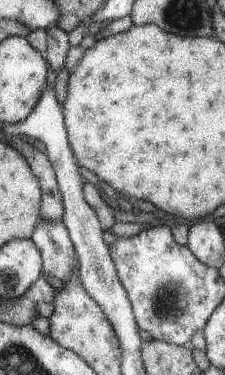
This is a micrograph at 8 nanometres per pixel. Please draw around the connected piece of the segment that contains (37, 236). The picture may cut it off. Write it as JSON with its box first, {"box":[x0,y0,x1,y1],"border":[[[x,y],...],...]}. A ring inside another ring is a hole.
{"box":[29,221,77,281],"border":[[[38,221],[29,239],[41,252],[41,277],[66,281],[72,273],[72,267],[77,267],[77,260],[62,221]]]}

